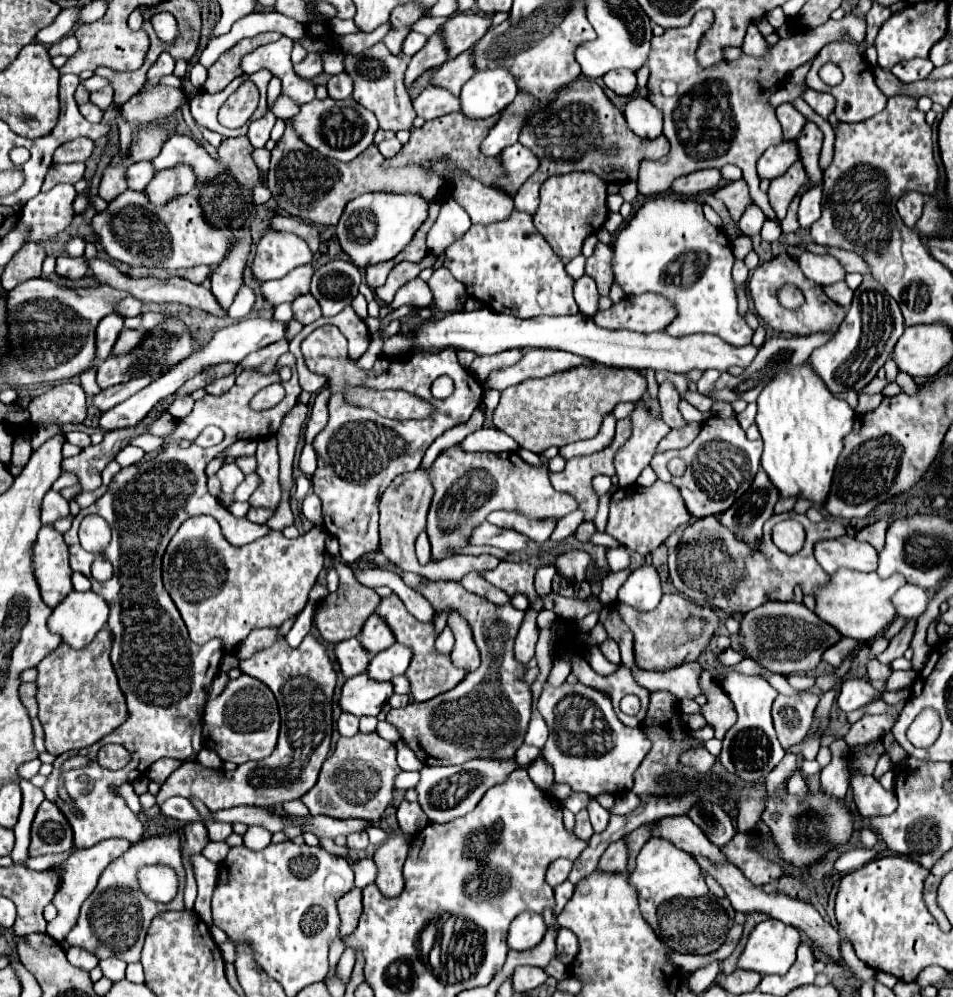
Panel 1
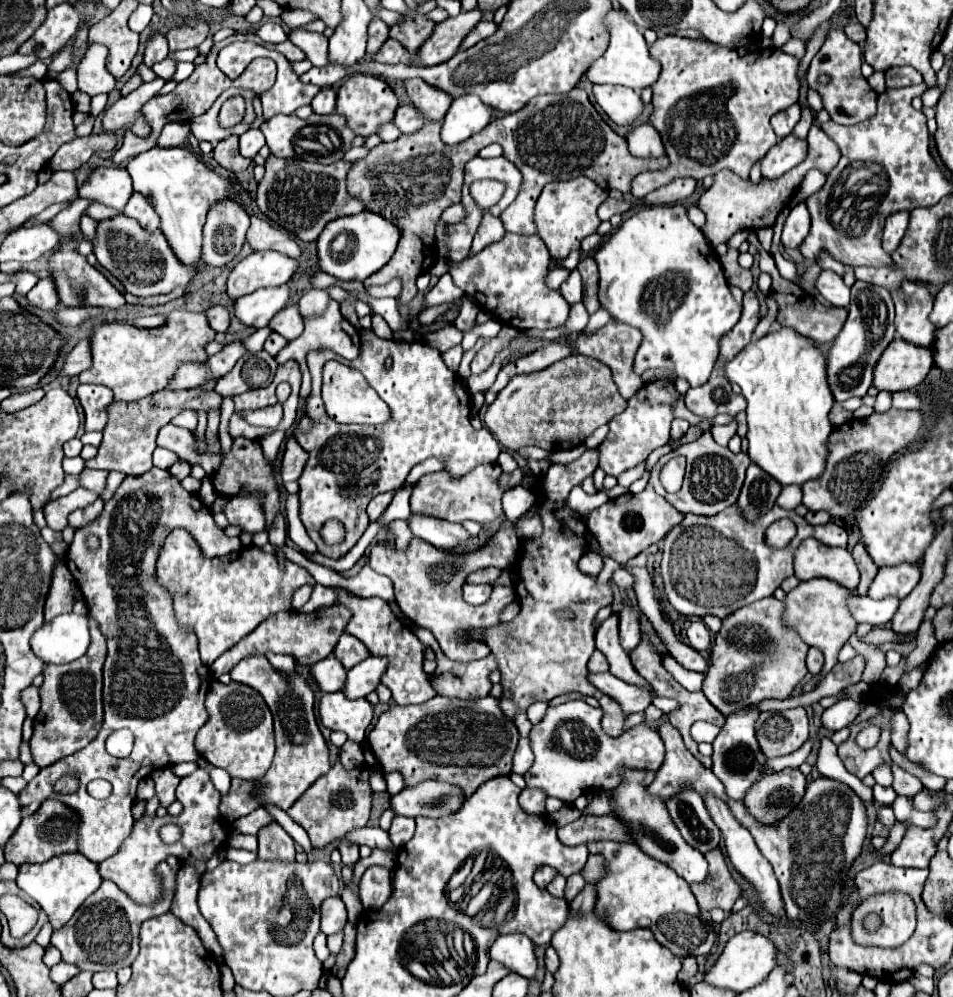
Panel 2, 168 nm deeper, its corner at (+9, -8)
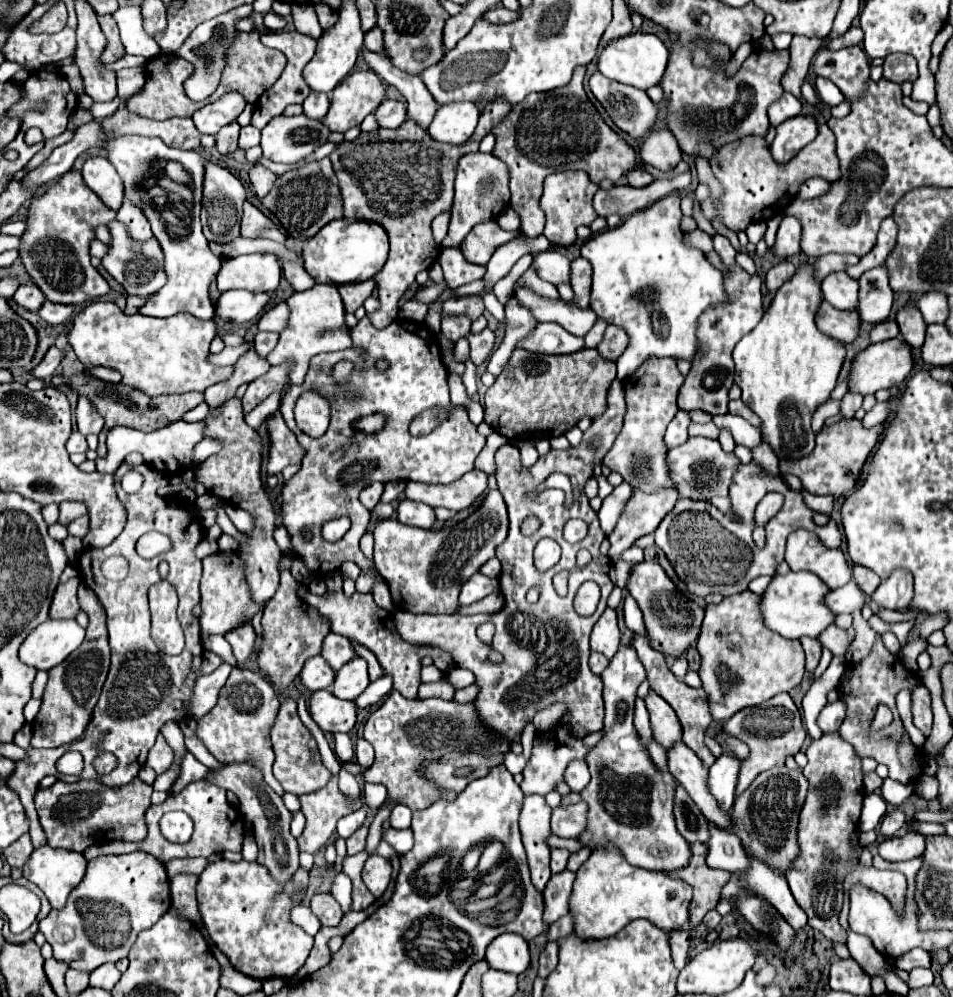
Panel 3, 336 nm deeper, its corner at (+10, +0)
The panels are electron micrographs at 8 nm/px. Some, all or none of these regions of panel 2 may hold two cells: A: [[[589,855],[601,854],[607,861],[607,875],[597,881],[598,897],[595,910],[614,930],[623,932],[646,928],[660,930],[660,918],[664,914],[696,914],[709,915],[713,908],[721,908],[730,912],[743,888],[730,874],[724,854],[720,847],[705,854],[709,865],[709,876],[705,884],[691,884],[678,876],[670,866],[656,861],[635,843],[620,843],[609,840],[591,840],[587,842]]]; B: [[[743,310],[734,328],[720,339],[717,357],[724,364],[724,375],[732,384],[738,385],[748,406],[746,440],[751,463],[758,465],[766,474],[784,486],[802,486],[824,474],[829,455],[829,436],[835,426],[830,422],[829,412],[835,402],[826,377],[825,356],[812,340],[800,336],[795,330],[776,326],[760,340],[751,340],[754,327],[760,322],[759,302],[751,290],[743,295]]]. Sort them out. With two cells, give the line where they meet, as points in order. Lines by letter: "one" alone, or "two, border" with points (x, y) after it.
A: two, border (691, 885), (691, 892), (701, 912)
B: two, border (751, 341), (737, 353), (723, 363)

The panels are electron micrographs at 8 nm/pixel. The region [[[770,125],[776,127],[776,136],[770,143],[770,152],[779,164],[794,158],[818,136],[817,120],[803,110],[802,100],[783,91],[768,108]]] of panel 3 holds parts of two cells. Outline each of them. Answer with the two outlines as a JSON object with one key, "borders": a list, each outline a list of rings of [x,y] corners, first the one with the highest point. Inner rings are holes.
{"borders":[[[[783,91],[783,94],[769,106],[768,119],[770,125],[777,127],[782,122],[802,114],[803,111],[802,100],[799,100],[799,98],[789,92]]],[[[803,111],[776,127],[776,136],[770,143],[771,155],[779,164],[788,162],[817,136],[817,120],[810,112]]]]}

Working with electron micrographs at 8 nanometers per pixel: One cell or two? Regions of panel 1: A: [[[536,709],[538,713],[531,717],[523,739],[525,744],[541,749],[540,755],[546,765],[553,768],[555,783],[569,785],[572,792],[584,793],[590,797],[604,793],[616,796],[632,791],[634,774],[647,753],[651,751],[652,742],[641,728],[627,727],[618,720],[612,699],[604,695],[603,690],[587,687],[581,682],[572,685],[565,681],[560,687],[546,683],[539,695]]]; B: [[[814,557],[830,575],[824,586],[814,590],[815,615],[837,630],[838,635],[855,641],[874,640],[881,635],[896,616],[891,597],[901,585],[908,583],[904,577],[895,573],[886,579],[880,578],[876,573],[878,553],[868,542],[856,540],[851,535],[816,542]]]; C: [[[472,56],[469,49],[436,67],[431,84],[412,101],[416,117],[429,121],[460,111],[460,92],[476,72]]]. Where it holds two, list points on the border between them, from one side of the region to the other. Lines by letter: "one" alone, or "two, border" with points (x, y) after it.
A: two, border (539, 713), (548, 730), (548, 736), (541, 749)
B: two, border (875, 572), (861, 572), (848, 567), (840, 567), (830, 575)
C: two, border (430, 85), (446, 89), (459, 97)

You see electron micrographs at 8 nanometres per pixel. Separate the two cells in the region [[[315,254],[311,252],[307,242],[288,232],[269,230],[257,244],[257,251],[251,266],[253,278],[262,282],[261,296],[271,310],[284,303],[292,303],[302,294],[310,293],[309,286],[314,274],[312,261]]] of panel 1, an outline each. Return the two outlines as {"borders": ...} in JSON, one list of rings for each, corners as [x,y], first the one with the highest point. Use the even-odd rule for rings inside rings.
{"borders":[[[[269,230],[257,244],[251,266],[253,278],[259,282],[281,279],[298,266],[315,259],[307,242],[288,232]]],[[[312,263],[298,266],[281,279],[269,280],[261,284],[261,296],[271,310],[284,303],[292,303],[302,294],[310,293],[309,286],[314,274]]]]}

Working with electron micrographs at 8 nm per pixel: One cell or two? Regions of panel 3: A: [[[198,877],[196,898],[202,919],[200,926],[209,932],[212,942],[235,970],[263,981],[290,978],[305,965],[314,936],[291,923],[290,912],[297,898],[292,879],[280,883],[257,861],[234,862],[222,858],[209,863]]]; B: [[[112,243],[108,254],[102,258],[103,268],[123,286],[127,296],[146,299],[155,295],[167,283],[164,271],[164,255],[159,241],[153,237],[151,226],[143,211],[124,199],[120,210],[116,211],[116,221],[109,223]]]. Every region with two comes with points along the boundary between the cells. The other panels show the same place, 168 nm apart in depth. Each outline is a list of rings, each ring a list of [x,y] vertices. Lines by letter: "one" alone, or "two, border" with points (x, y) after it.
A: one
B: two, border (116, 221), (120, 221), (126, 227), (127, 233), (135, 239), (143, 241), (152, 237)

